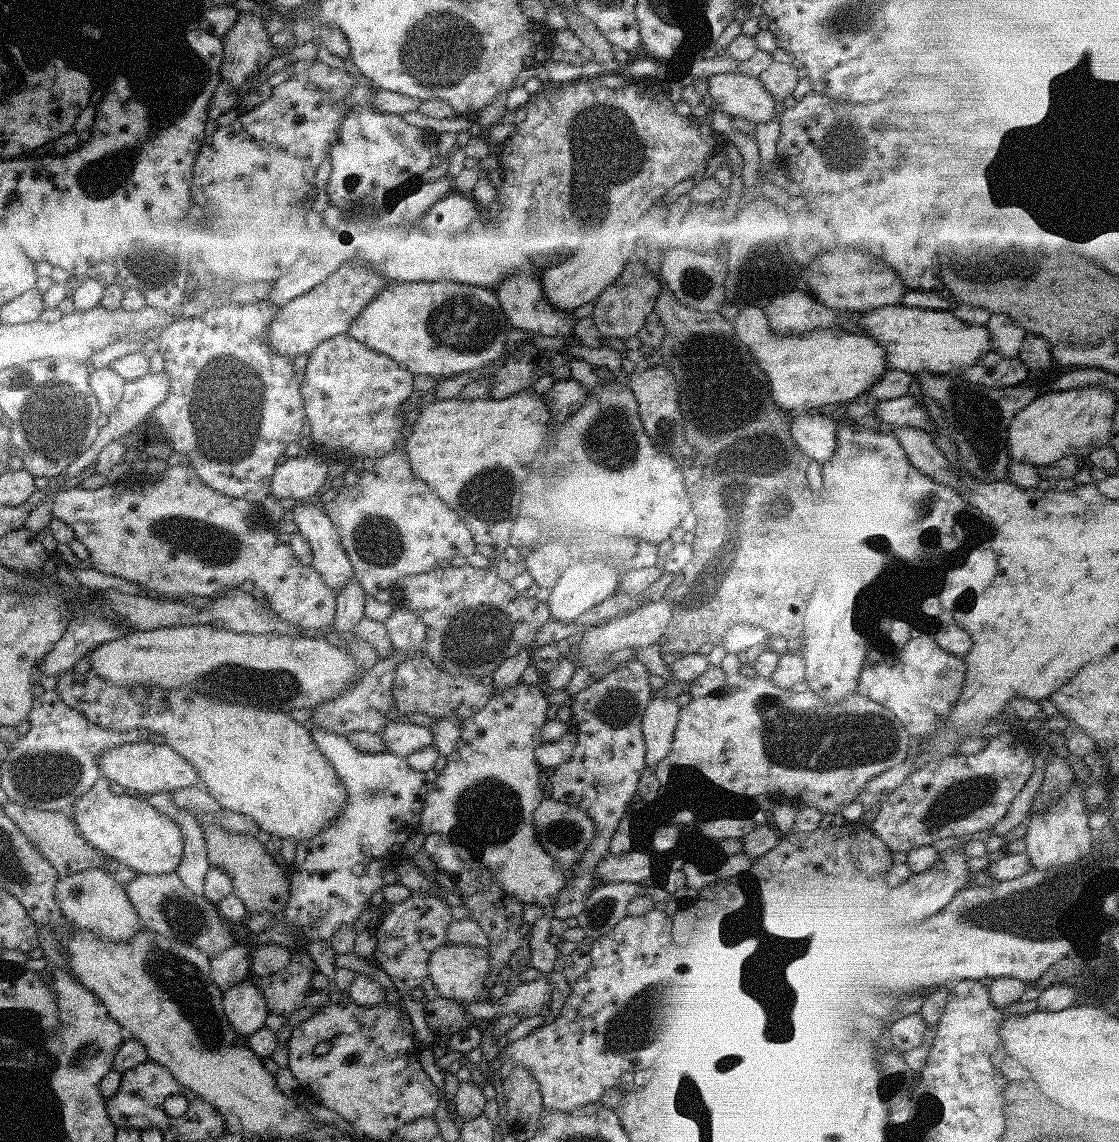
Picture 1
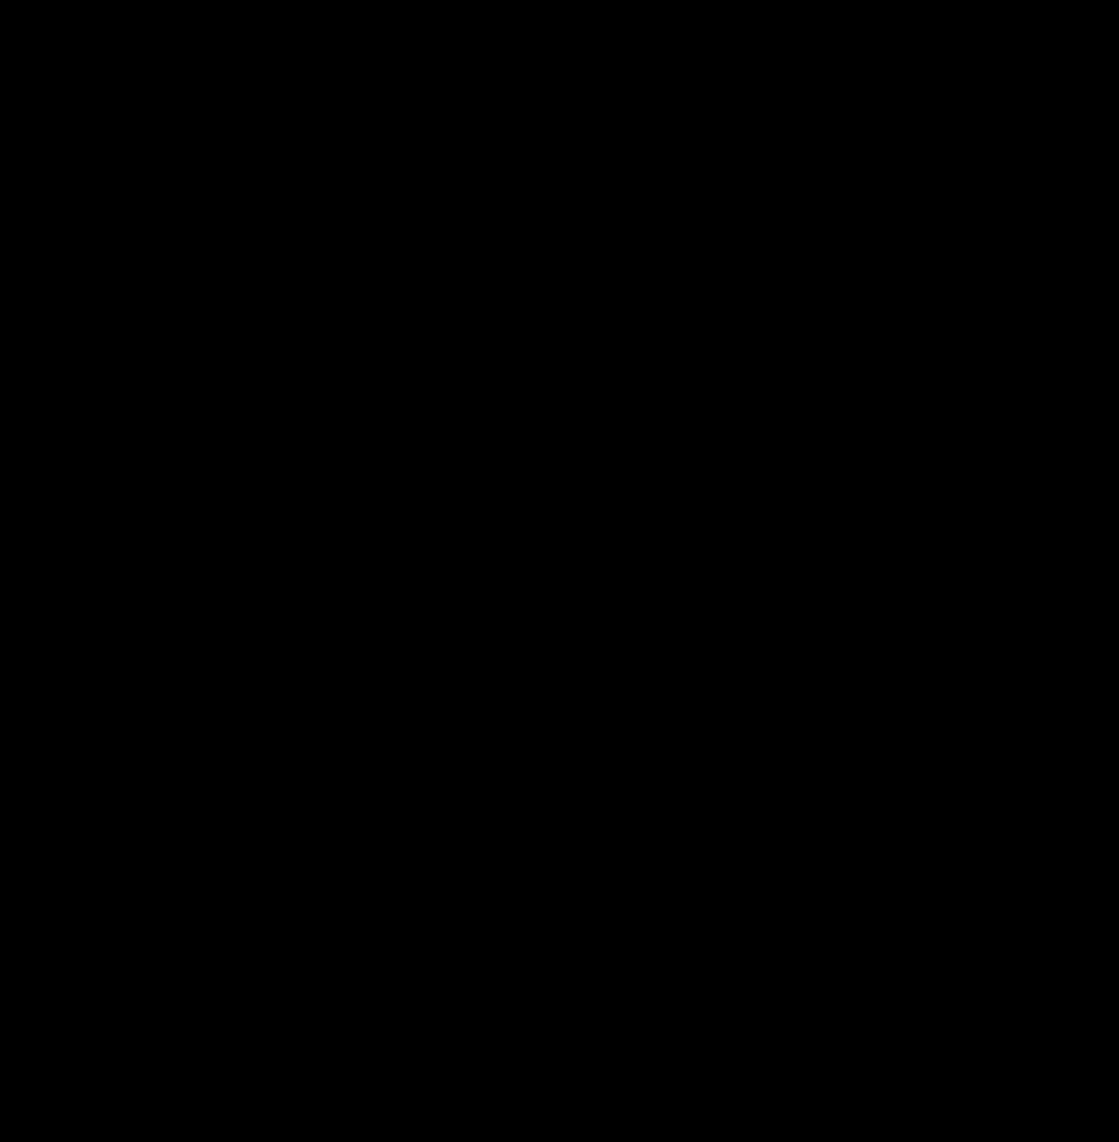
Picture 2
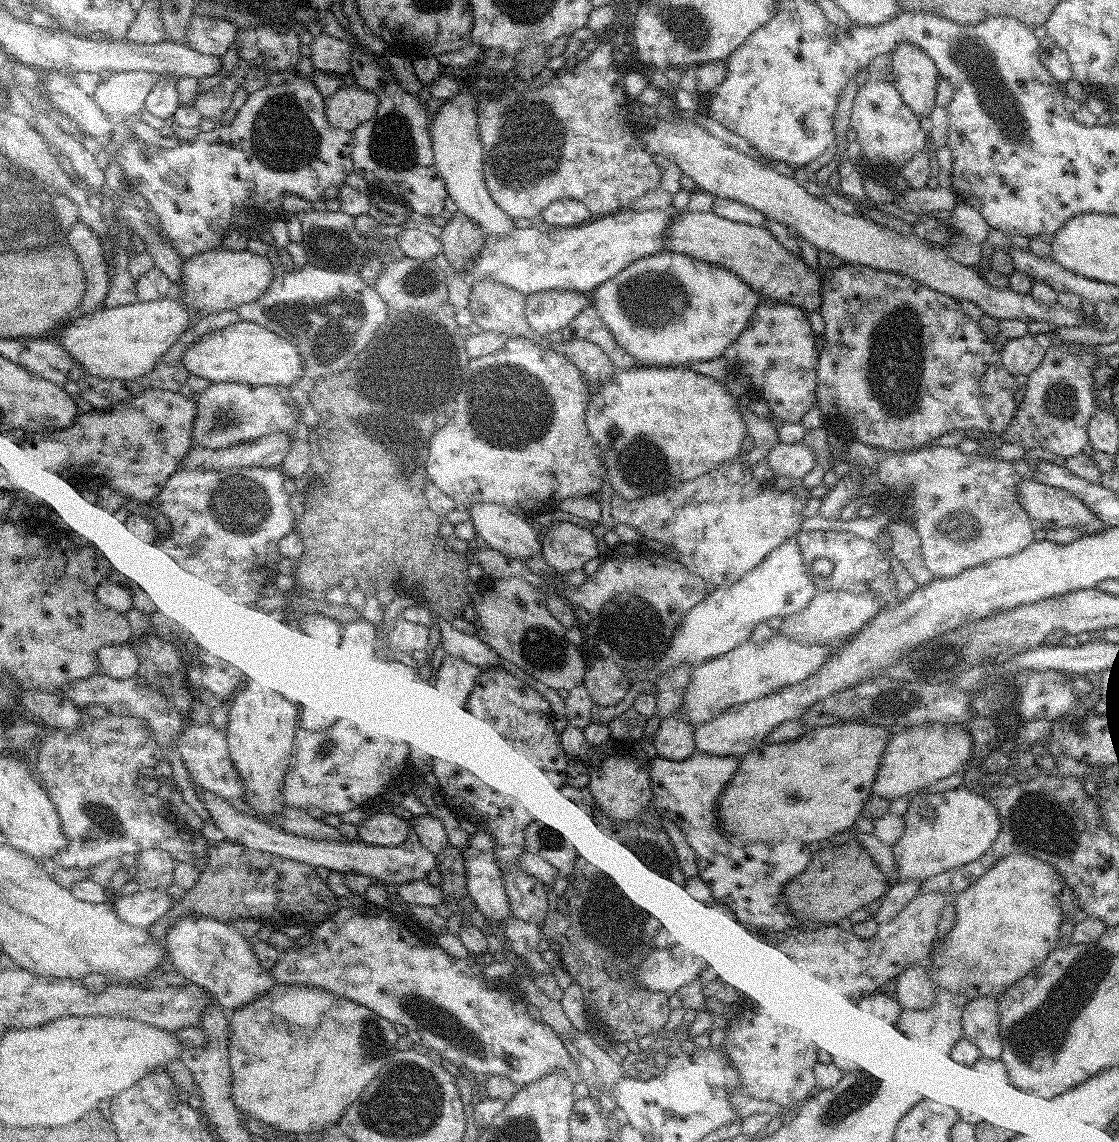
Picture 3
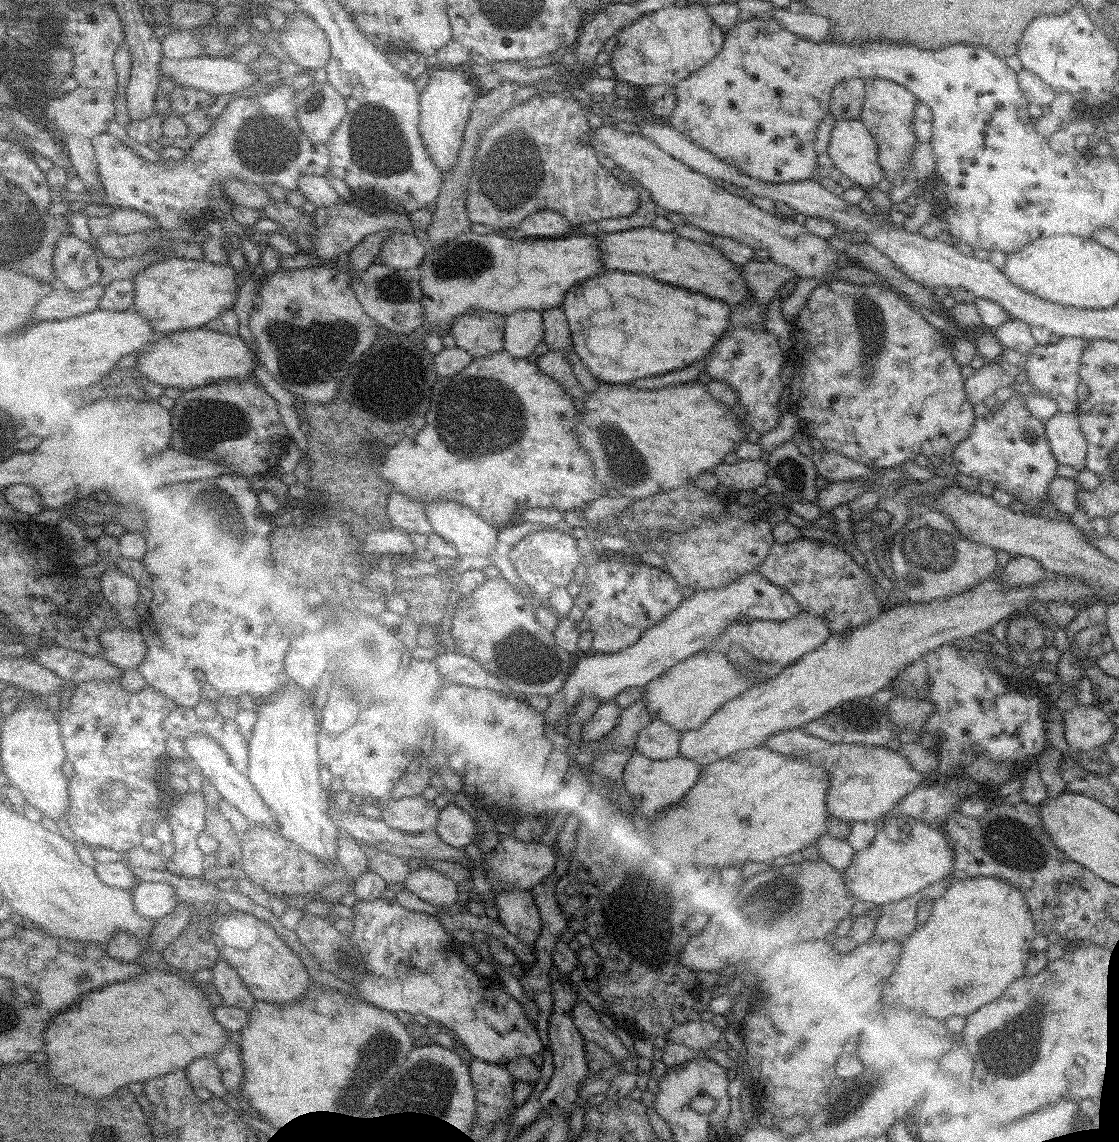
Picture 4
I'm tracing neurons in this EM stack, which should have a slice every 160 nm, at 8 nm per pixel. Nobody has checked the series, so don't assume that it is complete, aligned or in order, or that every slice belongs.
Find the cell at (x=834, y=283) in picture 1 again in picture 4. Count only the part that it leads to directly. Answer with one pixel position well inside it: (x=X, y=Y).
(x=175, y=294)

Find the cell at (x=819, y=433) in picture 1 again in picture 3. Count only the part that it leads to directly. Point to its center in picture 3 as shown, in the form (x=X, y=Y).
(x=269, y=452)

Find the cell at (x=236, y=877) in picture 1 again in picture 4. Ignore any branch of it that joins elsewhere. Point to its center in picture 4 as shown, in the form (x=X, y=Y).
(x=798, y=902)

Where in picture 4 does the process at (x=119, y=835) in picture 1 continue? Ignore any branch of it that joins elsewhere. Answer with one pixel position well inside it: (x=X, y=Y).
(x=907, y=855)

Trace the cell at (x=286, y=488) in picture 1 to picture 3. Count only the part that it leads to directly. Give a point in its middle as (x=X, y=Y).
(x=792, y=461)

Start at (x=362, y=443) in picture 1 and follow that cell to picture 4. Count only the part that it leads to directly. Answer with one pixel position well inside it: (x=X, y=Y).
(x=748, y=358)

